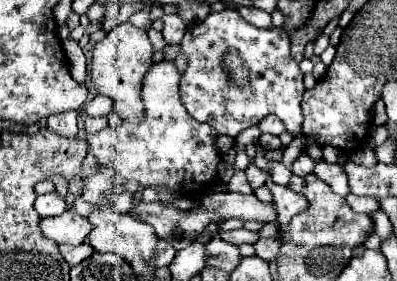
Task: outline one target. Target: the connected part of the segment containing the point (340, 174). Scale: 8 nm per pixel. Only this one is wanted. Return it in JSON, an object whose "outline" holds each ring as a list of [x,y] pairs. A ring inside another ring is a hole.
{"outline":[[[319,162],[319,164],[315,164],[315,170],[313,172],[321,180],[325,180],[329,186],[333,186],[333,192],[335,194],[339,194],[343,198],[349,194],[349,180],[347,180],[347,174],[345,174],[343,166]]]}

